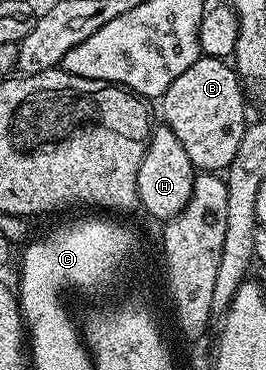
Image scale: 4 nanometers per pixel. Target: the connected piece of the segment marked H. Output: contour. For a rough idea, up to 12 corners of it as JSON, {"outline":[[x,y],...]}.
{"outline":[[164,125],[136,177],[141,210],[175,219],[192,197],[196,169]]}

